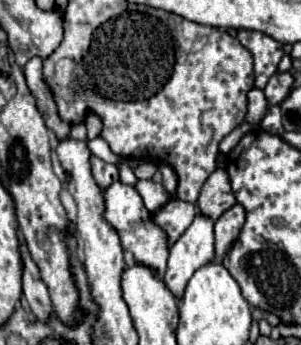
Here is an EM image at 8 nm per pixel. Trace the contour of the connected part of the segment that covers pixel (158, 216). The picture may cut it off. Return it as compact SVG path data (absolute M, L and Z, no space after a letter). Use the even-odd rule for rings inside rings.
M172 198L158 212L152 214L152 220L156 226L160 226L166 232L168 246L174 246L174 240L178 240L178 236L182 236L182 232L186 232L186 228L190 226L190 220L194 220L194 216L196 216L194 204Z

